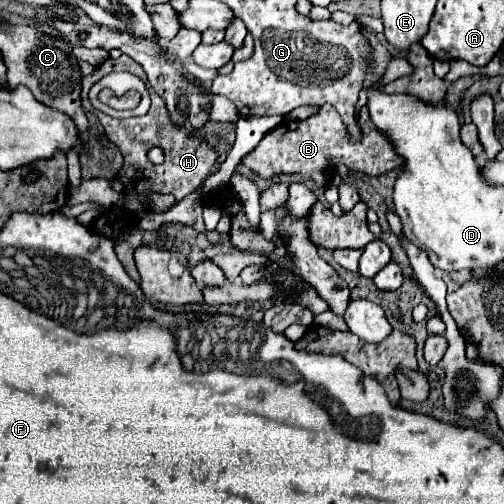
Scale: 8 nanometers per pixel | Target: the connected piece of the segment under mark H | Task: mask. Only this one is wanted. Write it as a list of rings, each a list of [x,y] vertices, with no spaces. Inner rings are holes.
[[[151,91],[151,109],[145,117],[131,117],[131,119],[113,119],[109,115],[103,115],[95,111],[109,141],[115,143],[125,157],[125,165],[121,167],[117,179],[125,185],[125,191],[129,195],[139,195],[147,191],[159,191],[159,193],[171,193],[177,201],[181,201],[185,195],[193,193],[211,171],[217,171],[215,159],[217,153],[213,147],[205,141],[199,141],[193,137],[191,131],[181,129],[171,123],[163,99]],[[151,147],[163,147],[165,149],[165,163],[163,165],[151,165],[147,159],[147,151]]]

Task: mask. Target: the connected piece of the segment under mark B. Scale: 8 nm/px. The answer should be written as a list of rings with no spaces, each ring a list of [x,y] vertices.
[[[325,103],[325,105],[321,105],[319,113],[311,115],[303,121],[291,121],[291,123],[277,125],[273,131],[269,131],[259,141],[259,145],[253,151],[249,151],[241,159],[241,165],[251,169],[261,179],[271,179],[281,173],[303,175],[303,177],[311,179],[313,183],[317,183],[317,187],[327,187],[327,183],[329,183],[327,175],[335,169],[335,165],[345,165],[347,169],[361,171],[371,177],[379,177],[379,175],[403,165],[403,159],[401,159],[401,155],[395,153],[395,147],[389,141],[389,137],[379,133],[374,127],[366,106],[363,107],[363,114],[359,117],[359,125],[364,131],[363,141],[351,145],[347,141],[345,125],[343,125],[339,113]]]

